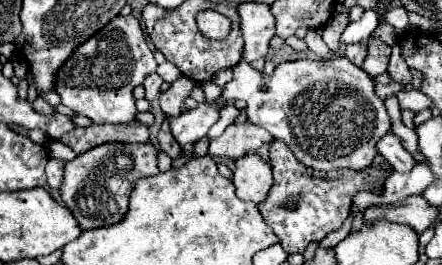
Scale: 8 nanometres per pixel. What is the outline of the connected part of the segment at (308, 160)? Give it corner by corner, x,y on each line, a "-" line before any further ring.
330,54
320,60
294,60
280,62
272,74
264,74
254,70
248,62
240,62
234,66
234,78
222,88
222,100
234,102
244,100
248,104
248,120
266,128
276,140
284,140
298,162
306,164
306,168
330,172
336,168
364,170
372,164
378,154
376,142
392,130
390,114
384,106
384,100
374,98
374,82
372,78
356,64
352,64
344,54

